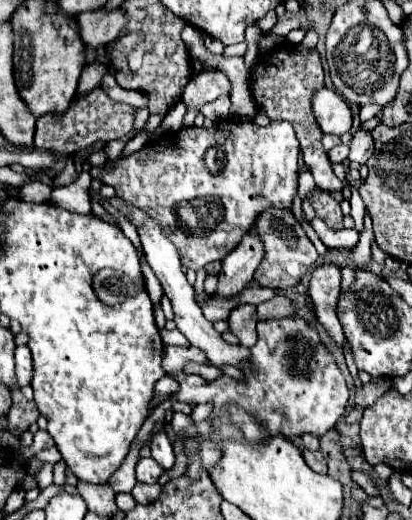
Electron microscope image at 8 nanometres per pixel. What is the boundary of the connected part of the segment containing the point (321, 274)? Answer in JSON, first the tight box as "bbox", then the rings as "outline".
{"bbox":[310,264,344,352],"outline":[[[336,264],[316,266],[310,278],[310,298],[314,300],[318,322],[326,328],[326,332],[344,352],[344,332],[336,316],[338,294],[340,294],[340,268]]]}

